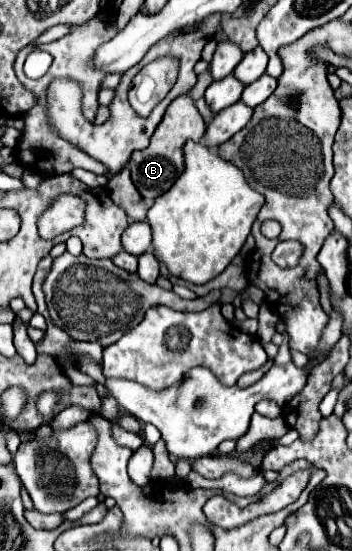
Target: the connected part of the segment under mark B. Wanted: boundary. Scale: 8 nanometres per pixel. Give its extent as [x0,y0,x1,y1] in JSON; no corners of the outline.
[129,95,205,201]

